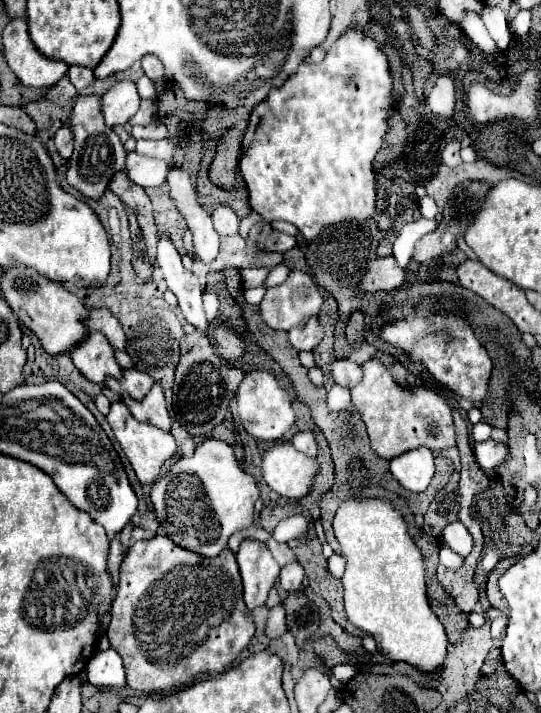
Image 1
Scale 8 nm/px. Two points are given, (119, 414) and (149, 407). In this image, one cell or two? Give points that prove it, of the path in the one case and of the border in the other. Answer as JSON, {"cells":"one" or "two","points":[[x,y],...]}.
{"cells":"two","points":[[122,400],[130,409],[132,416],[135,416],[140,422],[153,424],[160,428],[160,430],[170,433]]}

